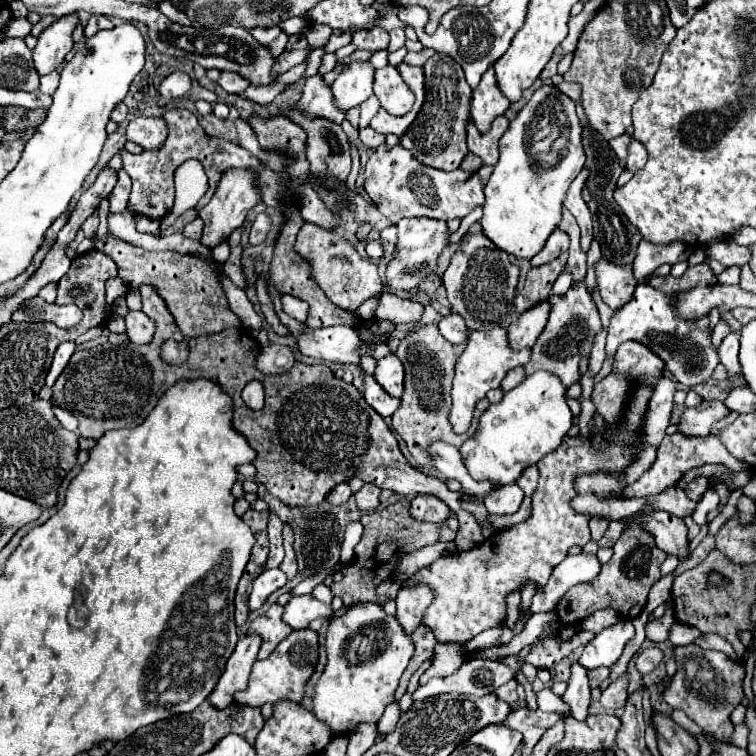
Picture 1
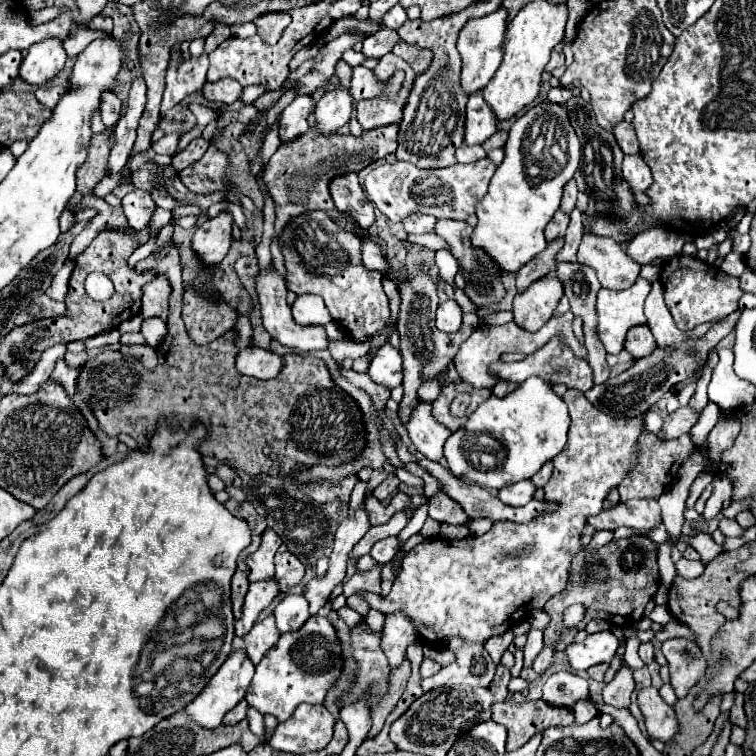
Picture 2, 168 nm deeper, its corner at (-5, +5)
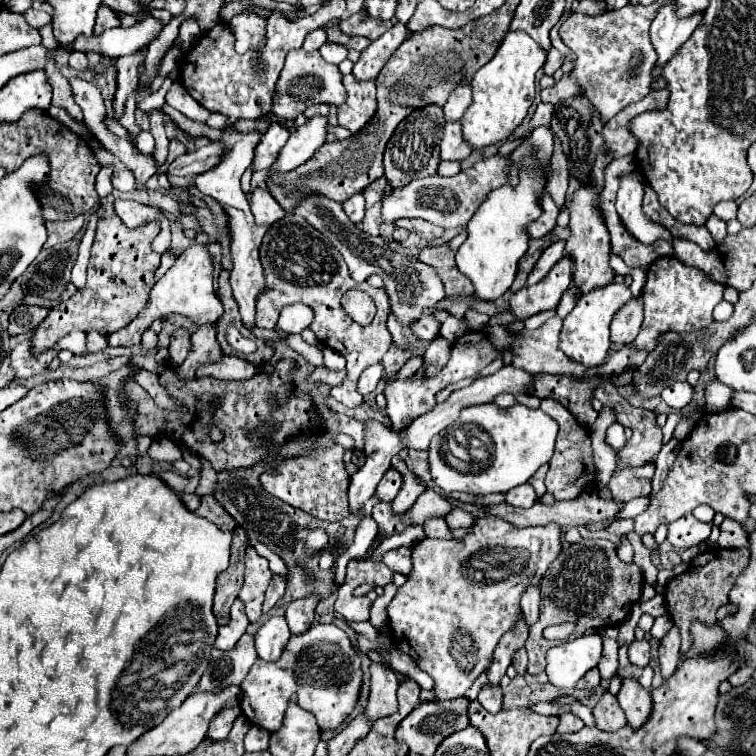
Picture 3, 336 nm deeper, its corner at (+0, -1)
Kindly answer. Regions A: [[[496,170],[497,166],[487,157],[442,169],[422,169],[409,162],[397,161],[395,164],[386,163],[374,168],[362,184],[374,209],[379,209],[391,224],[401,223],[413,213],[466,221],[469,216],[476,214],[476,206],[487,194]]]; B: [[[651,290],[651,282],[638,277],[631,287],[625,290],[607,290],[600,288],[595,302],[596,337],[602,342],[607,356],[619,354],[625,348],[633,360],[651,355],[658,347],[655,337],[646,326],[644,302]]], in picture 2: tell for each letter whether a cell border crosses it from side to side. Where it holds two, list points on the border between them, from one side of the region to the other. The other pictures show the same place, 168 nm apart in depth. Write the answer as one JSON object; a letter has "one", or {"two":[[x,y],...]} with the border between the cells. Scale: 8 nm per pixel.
{"A":"one","B":{"two":[[645,325],[642,323],[633,325],[626,332],[623,341],[624,347]]}}

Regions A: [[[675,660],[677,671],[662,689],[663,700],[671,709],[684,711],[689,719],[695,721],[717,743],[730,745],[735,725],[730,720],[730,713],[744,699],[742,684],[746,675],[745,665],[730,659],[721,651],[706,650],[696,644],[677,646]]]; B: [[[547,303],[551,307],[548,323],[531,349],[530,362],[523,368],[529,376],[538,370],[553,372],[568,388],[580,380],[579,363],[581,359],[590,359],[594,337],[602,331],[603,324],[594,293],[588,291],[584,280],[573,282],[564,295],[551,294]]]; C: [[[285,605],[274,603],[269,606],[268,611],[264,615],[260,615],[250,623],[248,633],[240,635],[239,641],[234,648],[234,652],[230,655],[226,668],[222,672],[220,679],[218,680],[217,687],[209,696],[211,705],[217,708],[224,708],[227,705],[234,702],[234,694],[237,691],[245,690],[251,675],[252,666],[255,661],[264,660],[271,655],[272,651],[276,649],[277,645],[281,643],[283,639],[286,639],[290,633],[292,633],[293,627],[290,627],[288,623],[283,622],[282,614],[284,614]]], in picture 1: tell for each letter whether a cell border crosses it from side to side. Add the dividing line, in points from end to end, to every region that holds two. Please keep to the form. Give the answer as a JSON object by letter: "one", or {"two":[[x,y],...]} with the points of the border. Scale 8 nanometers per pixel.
{"A":"one","B":"one","C":{"two":[[248,633],[253,631],[261,637],[260,649],[257,652],[258,659]]}}

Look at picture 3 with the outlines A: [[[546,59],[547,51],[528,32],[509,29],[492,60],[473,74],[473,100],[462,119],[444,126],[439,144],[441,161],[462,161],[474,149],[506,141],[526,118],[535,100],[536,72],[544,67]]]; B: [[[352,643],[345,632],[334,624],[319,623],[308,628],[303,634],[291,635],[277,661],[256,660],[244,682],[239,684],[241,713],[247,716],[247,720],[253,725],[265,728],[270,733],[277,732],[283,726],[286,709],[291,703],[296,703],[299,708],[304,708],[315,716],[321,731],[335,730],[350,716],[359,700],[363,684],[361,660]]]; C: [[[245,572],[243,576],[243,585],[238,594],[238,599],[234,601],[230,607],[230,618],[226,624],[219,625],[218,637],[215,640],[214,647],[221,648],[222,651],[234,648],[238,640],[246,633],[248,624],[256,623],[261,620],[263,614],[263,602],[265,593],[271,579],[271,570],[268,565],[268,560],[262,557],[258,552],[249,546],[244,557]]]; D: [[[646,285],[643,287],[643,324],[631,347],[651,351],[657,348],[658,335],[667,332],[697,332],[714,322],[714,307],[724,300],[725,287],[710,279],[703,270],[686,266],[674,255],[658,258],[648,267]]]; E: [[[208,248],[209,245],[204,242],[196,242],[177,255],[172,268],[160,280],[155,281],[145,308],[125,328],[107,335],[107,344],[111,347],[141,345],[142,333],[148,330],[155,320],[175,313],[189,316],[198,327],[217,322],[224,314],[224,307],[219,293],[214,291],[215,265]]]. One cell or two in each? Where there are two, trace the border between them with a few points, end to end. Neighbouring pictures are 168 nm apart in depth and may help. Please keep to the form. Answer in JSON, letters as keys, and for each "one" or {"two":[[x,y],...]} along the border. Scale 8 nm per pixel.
{"A":{"two":[[461,120],[462,136],[474,148]]},"B":"one","C":{"two":[[238,599],[244,604],[245,616],[251,622]]},"D":"one","E":"one"}

